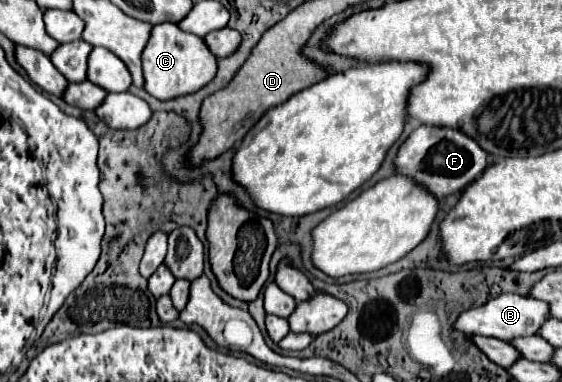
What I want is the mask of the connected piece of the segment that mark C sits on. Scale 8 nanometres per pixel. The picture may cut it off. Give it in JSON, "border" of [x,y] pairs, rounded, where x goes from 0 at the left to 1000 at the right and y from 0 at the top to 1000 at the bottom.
{"border":[[[283,60],[272,71],[269,102],[254,134],[254,202],[265,249],[286,264],[336,249],[375,217],[379,196],[386,196],[386,149],[375,144],[358,97],[329,86],[308,60]]]}

